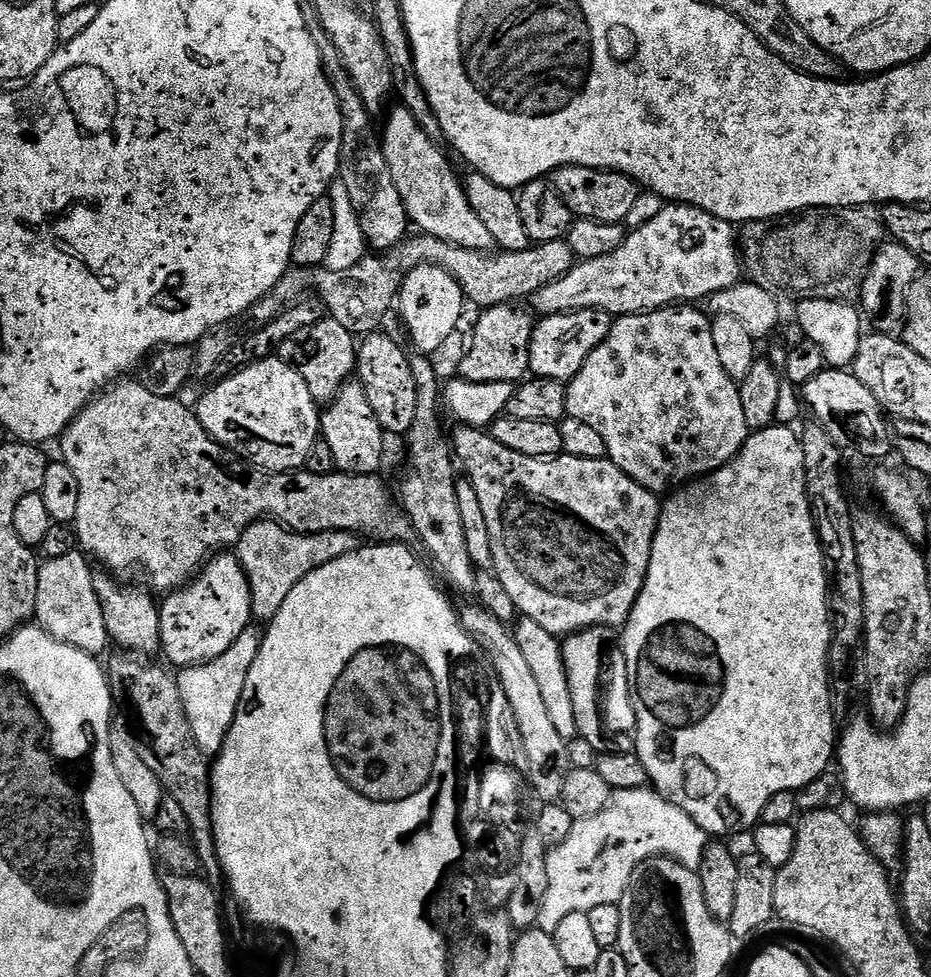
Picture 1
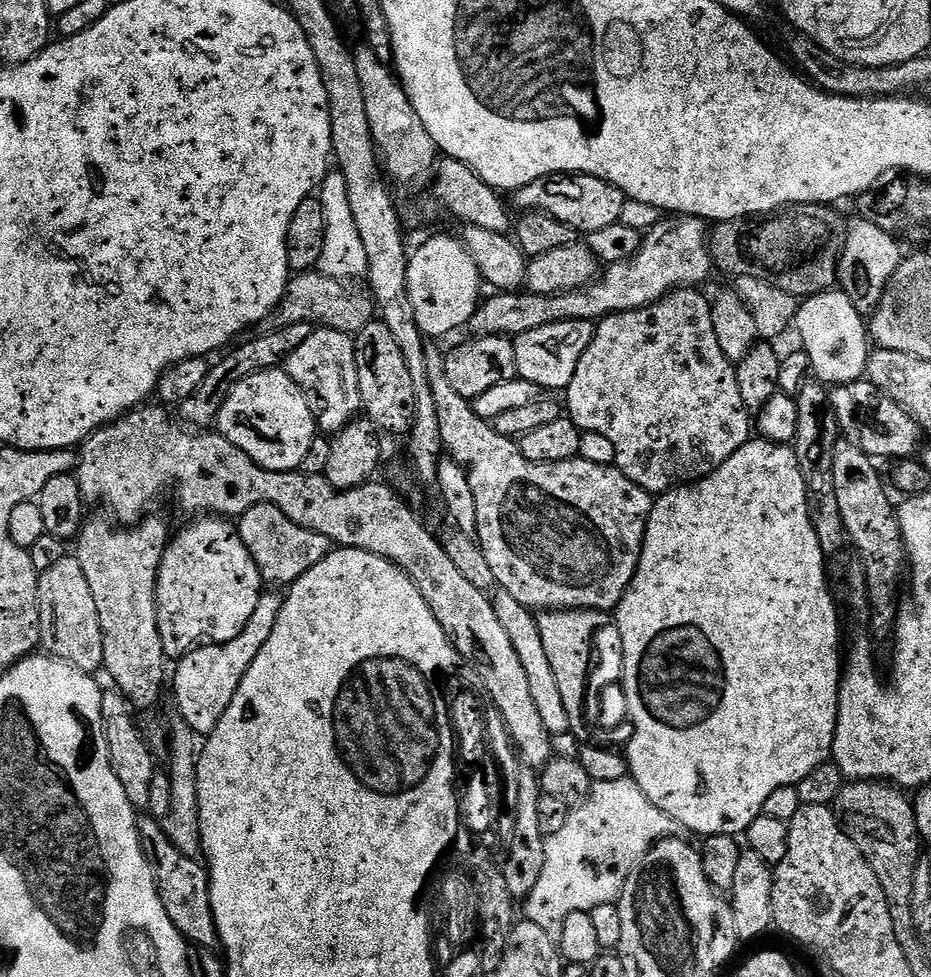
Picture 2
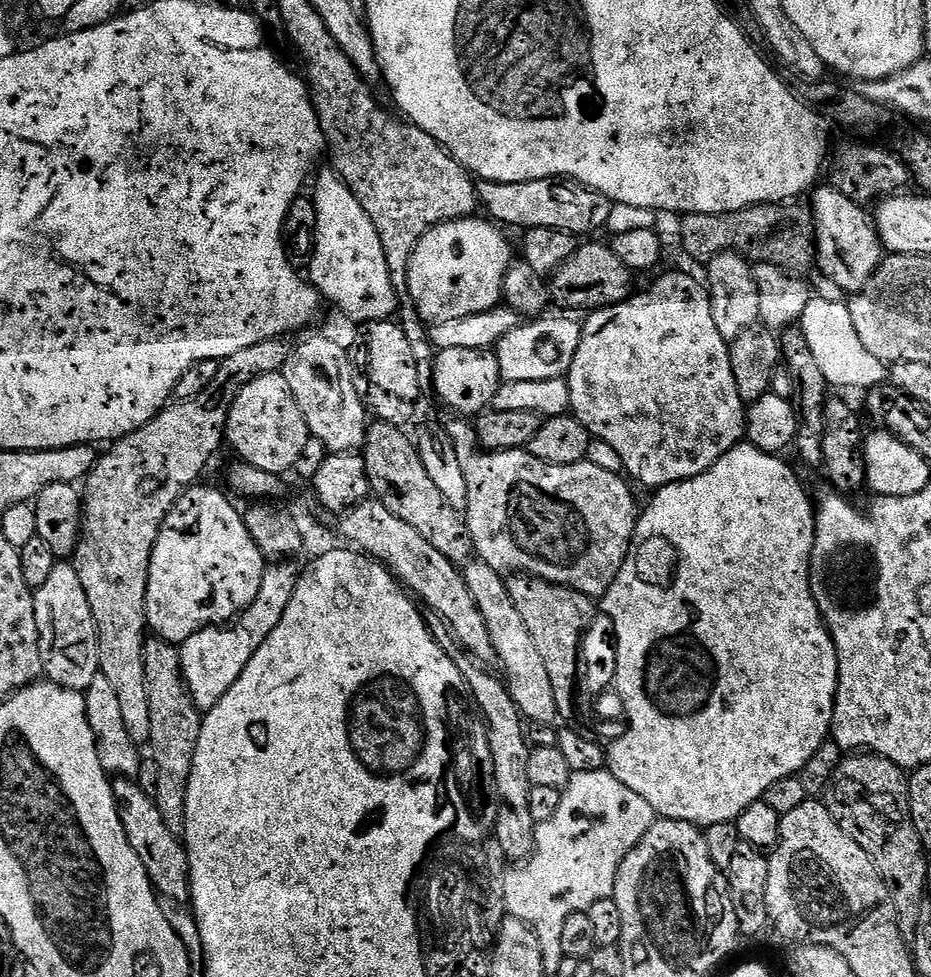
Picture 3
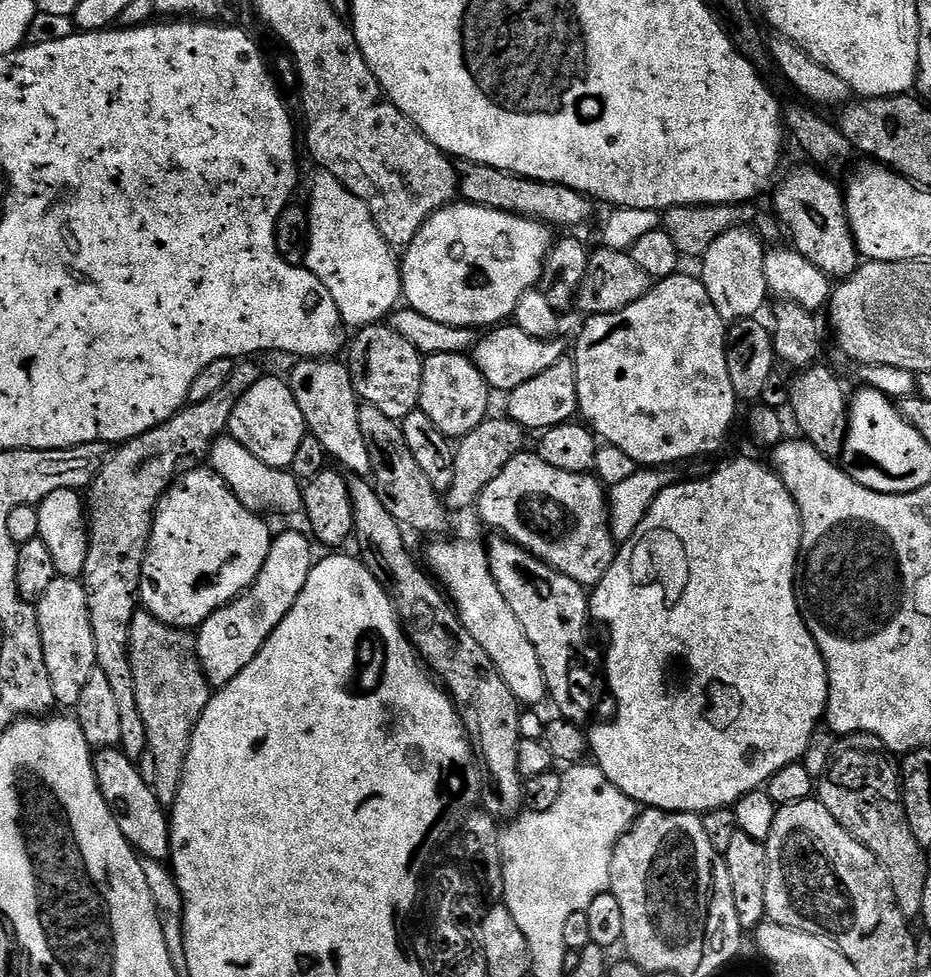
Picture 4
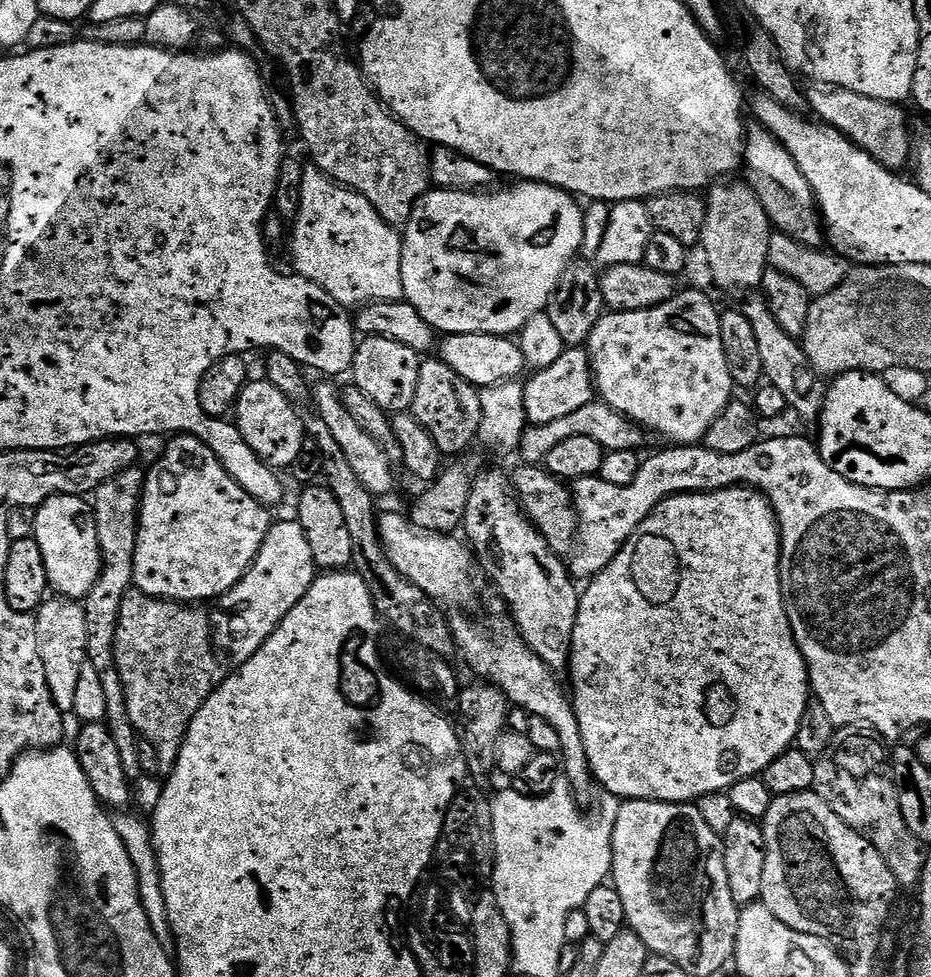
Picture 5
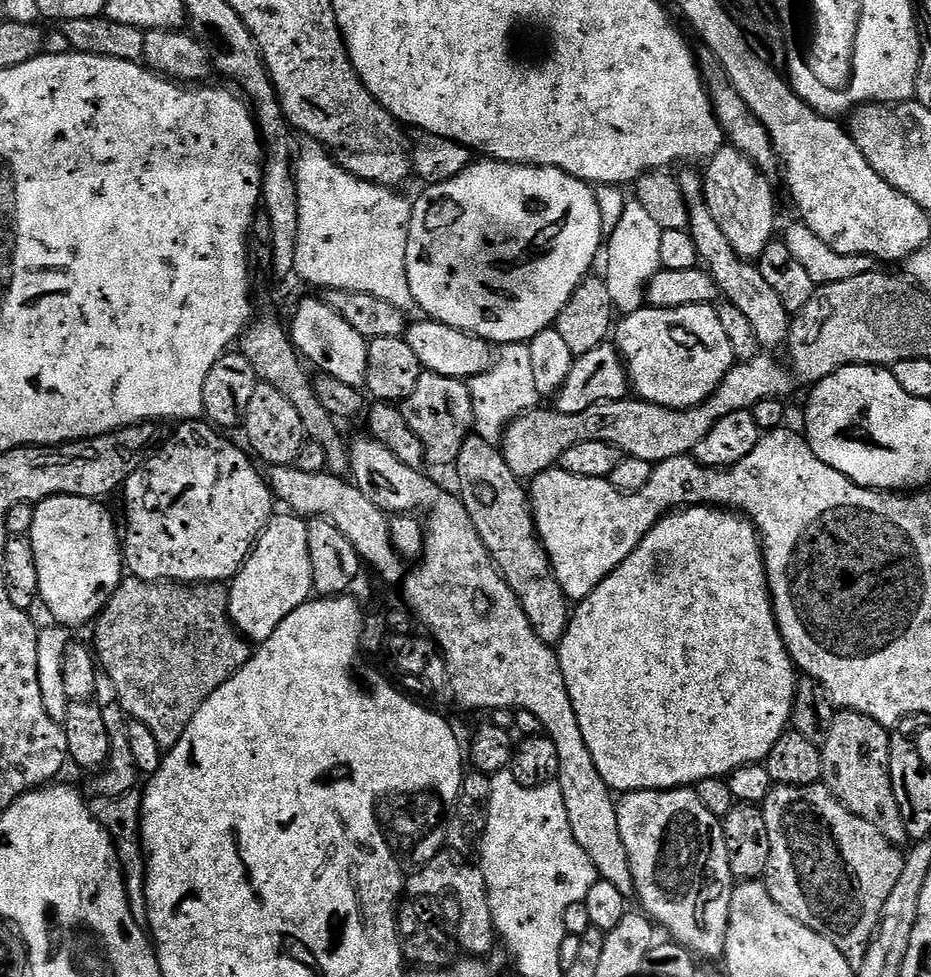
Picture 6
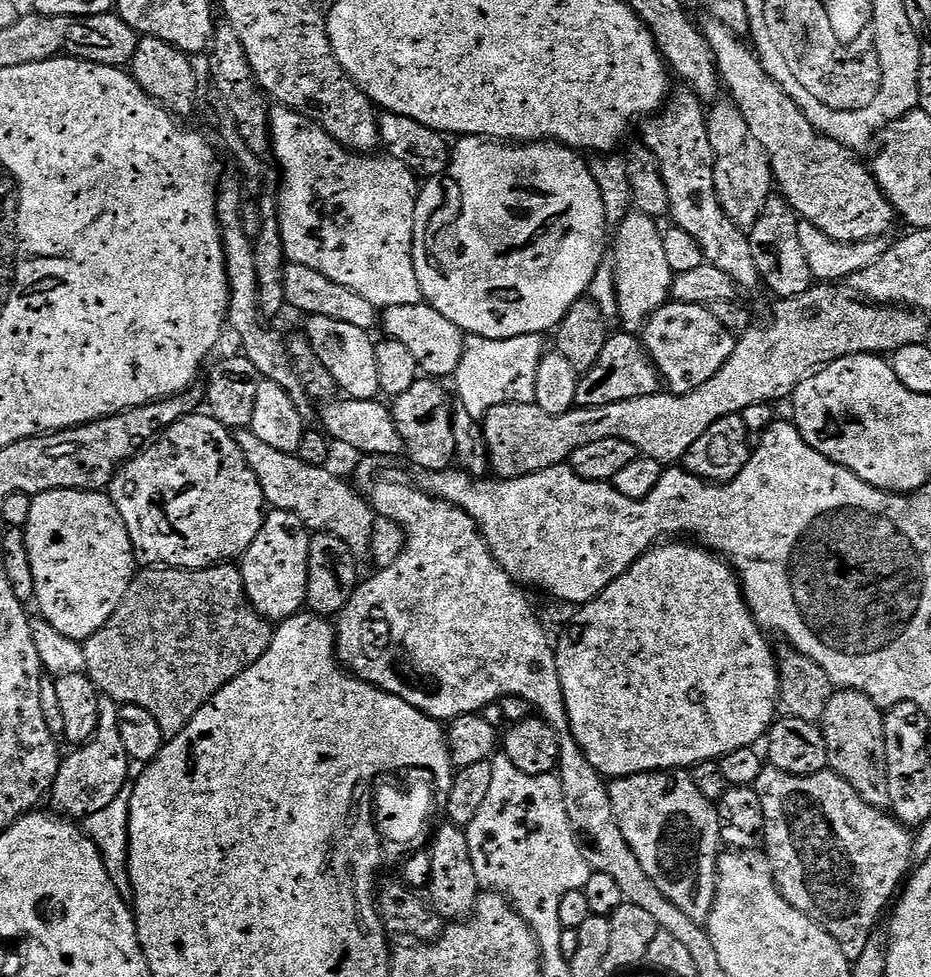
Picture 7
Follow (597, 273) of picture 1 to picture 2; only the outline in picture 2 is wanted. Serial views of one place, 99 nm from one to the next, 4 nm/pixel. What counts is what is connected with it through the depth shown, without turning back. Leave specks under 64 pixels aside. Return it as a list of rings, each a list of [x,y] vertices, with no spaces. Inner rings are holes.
[[[697,216],[664,218],[641,239],[638,254],[626,262],[609,264],[587,288],[578,292],[563,292],[557,296],[534,294],[527,290],[497,291],[483,301],[466,328],[473,337],[506,336],[515,338],[542,326],[558,322],[590,320],[599,322],[616,312],[637,312],[658,303],[662,297],[677,288],[696,288],[714,272],[712,252],[708,249],[710,232],[705,221]]]

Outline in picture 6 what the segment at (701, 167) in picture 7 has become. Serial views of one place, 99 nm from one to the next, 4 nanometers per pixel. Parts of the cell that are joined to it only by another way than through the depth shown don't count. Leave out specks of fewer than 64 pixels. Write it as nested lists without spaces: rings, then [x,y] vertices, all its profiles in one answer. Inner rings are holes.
[[[699,171],[679,173],[680,190],[688,206],[687,231],[692,233],[694,246],[700,255],[700,264],[710,273],[716,283],[716,291],[727,303],[738,306],[742,315],[750,322],[754,329],[754,338],[758,338],[761,349],[772,350],[787,345],[790,335],[790,313],[786,306],[782,306],[782,298],[762,278],[759,267],[755,263],[746,261],[726,242],[713,215],[704,204],[704,177]]]

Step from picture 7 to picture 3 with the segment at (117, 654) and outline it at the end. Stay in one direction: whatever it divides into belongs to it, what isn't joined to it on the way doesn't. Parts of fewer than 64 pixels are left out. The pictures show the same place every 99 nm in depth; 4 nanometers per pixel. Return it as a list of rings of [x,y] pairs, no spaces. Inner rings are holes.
[[[152,638],[145,643],[146,684],[150,694],[150,745],[151,759],[160,768],[158,790],[154,799],[161,811],[166,830],[183,835],[186,818],[186,791],[189,790],[188,775],[194,766],[194,750],[198,750],[198,734],[202,719],[201,709],[192,701],[180,665],[180,649],[168,640]]]

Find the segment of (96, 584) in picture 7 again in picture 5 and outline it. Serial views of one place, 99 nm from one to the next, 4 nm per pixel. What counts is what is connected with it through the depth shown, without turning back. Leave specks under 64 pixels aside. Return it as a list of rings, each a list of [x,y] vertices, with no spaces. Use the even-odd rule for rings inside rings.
[[[52,496],[36,508],[36,535],[38,550],[42,550],[42,562],[46,562],[48,587],[57,597],[65,600],[83,601],[90,594],[94,582],[98,582],[104,559],[100,553],[98,526],[92,505],[82,496]]]

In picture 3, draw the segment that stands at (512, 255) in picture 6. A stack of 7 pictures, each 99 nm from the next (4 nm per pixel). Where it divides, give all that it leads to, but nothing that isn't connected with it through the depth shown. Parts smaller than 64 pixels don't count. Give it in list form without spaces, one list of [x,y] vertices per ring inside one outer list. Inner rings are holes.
[[[476,219],[451,220],[431,228],[410,258],[408,296],[420,319],[429,325],[470,318],[470,314],[482,314],[501,303],[504,279],[514,263],[512,244],[495,223]]]

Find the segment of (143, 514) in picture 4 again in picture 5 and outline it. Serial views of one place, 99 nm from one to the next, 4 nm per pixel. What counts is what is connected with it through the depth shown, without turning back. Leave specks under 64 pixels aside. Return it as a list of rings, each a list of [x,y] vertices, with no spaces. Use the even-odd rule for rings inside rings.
[[[139,467],[128,468],[124,472],[119,472],[114,478],[110,478],[102,486],[98,486],[91,497],[92,512],[96,515],[96,525],[98,526],[98,540],[100,542],[100,553],[104,559],[104,567],[100,570],[98,582],[90,590],[90,594],[84,597],[84,613],[86,614],[86,650],[88,651],[88,663],[92,664],[99,671],[102,678],[102,686],[105,689],[107,721],[106,724],[117,740],[123,766],[130,780],[136,780],[140,774],[140,756],[135,742],[130,739],[135,737],[136,731],[128,720],[126,710],[124,687],[122,678],[116,669],[114,662],[114,634],[118,630],[118,614],[122,610],[122,598],[126,598],[128,592],[133,591],[134,585],[132,575],[134,574],[134,554],[136,553],[136,543],[138,542],[138,526],[140,525],[140,499],[144,493],[145,473]]]

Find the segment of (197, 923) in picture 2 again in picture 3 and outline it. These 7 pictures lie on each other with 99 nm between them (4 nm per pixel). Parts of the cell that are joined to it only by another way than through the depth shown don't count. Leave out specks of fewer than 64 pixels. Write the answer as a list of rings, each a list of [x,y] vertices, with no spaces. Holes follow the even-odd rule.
[[[115,777],[112,780],[112,793],[118,806],[118,814],[122,818],[122,826],[126,830],[126,838],[130,838],[134,854],[142,858],[152,887],[163,899],[177,900],[178,903],[187,905],[192,895],[188,851],[179,835],[166,830],[153,793],[142,790],[139,782],[129,777]]]

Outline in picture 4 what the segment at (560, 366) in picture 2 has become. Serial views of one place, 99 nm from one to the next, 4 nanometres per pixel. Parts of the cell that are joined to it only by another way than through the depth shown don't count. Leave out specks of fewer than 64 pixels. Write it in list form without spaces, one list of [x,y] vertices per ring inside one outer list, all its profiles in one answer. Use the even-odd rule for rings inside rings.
[[[508,322],[503,326],[493,327],[485,331],[476,341],[474,359],[478,370],[486,378],[489,389],[496,388],[501,394],[507,394],[522,386],[522,382],[530,382],[530,378],[538,378],[542,370],[550,370],[554,362],[565,359],[564,344],[560,338],[539,340],[526,330],[516,327],[515,323]]]

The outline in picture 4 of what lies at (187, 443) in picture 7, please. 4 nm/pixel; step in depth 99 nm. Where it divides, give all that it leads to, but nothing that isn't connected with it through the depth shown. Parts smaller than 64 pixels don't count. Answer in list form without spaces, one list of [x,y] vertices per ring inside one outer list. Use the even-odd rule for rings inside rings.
[[[211,467],[186,472],[172,481],[152,518],[152,533],[142,562],[140,604],[151,616],[170,626],[196,630],[210,614],[225,608],[255,582],[266,562],[266,554],[270,554],[274,532],[268,529],[269,521],[263,515],[246,510],[246,506],[234,498],[224,479]]]

